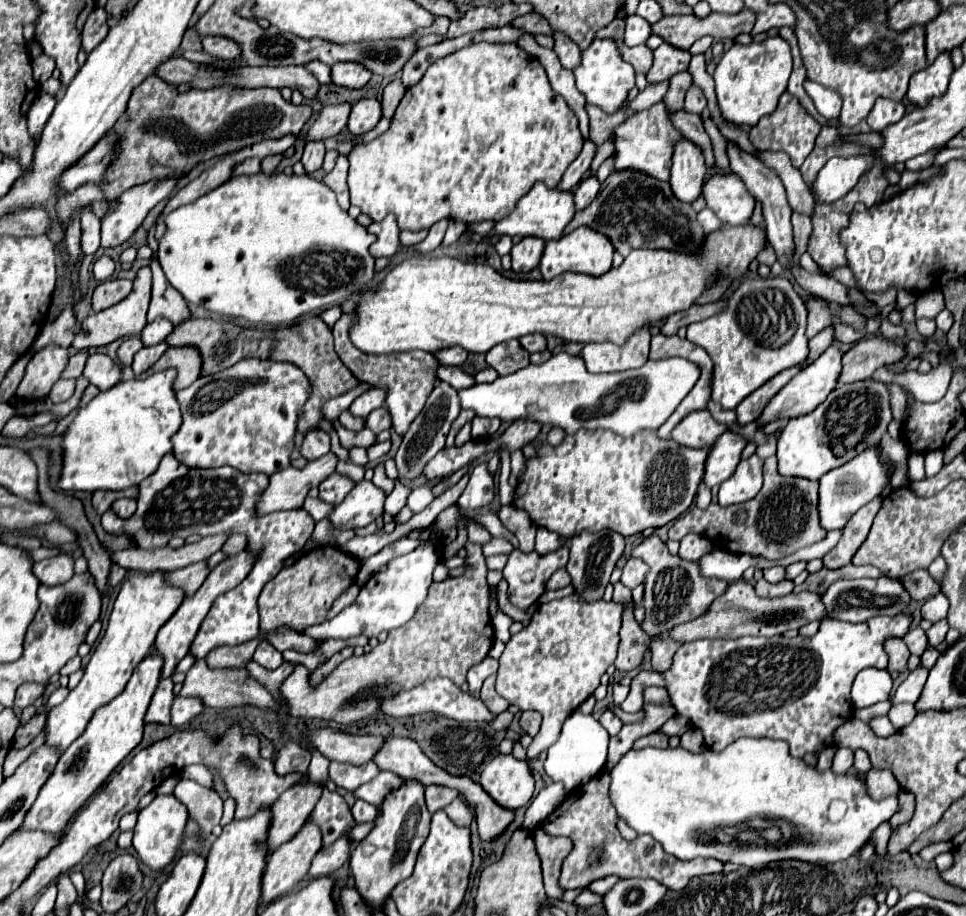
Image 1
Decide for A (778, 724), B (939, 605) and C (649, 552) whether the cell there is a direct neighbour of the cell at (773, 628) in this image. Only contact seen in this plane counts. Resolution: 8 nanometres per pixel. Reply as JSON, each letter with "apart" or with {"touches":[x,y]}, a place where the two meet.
{"A":{"touches":[732,638]},"B":"apart","C":{"touches":[694,619]}}

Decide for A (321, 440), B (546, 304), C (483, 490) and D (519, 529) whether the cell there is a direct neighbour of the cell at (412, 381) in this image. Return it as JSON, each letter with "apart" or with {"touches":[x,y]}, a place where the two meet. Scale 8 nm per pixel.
{"A":"apart","B":{"touches":[381,353]},"C":"apart","D":"apart"}

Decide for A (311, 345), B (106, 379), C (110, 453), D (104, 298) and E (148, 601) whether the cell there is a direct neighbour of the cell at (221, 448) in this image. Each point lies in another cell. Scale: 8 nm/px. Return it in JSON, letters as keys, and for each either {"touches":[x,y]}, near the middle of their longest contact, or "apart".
{"A":{"touches":[276,361]},"B":"apart","C":{"touches":[181,421]},"D":"apart","E":"apart"}

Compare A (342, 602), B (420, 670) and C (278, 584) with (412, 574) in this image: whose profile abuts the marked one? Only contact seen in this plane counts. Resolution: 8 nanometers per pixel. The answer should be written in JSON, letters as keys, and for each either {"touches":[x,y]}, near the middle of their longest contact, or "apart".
{"A":{"touches":[345,607]},"B":{"touches":[415,611]},"C":{"touches":[314,626]}}

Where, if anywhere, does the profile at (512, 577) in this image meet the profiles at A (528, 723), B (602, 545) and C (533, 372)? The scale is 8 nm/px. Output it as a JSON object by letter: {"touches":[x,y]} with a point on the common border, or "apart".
{"A":"apart","B":{"touches":[568,554]},"C":"apart"}

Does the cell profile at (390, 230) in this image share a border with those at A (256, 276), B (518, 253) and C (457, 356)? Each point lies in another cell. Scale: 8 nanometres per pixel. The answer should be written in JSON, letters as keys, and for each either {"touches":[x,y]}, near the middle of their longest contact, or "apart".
{"A":{"touches":[371,243]},"B":"apart","C":"apart"}

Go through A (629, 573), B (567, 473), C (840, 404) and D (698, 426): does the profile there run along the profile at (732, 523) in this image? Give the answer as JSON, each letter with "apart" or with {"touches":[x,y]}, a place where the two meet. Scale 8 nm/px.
{"A":"apart","B":{"touches":[684,512]},"C":{"touches":[789,476]},"D":"apart"}

